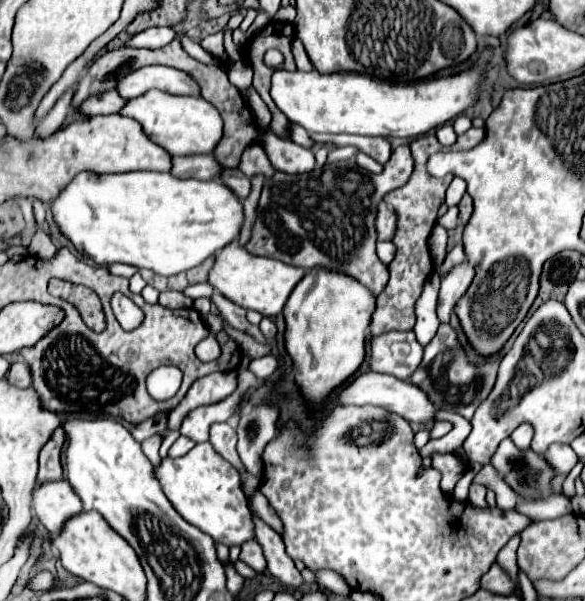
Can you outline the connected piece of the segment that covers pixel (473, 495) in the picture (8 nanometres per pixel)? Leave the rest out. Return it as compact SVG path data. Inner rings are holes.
M471 484L471 488L469 488L469 500L471 502L475 502L477 506L483 506L483 508L487 508L487 504L485 504L485 486L481 486L481 484Z

